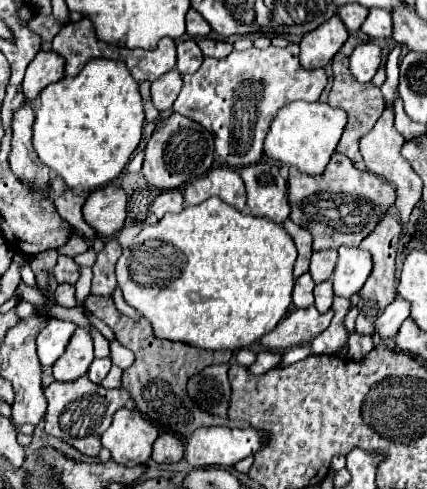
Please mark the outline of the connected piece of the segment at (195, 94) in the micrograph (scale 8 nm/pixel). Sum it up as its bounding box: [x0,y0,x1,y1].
[172,42,328,168]

